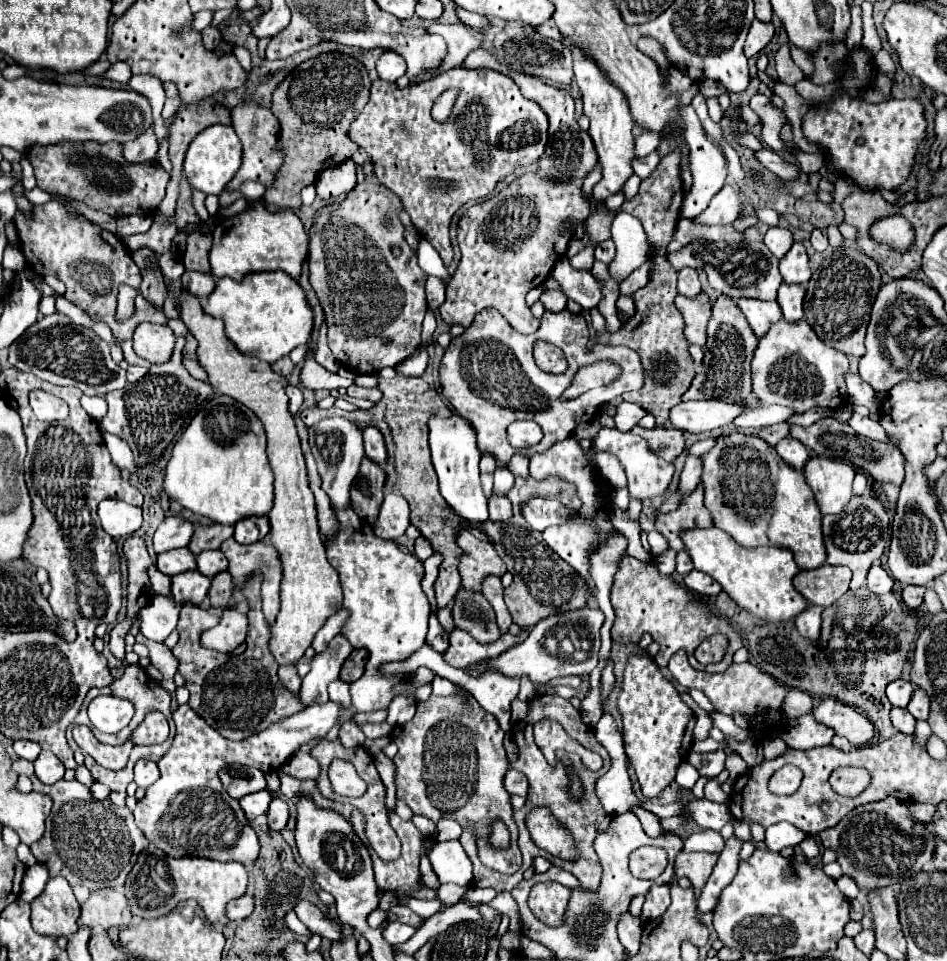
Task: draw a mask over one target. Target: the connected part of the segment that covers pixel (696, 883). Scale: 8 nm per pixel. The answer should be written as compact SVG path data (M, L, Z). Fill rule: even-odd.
M680 852L676 856L674 864L674 878L686 876L692 882L694 896L698 900L698 894L702 892L702 886L706 884L706 878L710 876L710 870L714 868L718 860L718 854L708 854L708 852Z

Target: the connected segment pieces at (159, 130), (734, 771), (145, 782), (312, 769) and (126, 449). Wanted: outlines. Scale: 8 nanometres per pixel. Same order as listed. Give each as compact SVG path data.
M132 76L130 82L128 82L128 86L134 92L138 92L138 94L142 94L142 96L148 98L148 102L152 106L154 120L156 120L156 136L158 136L158 140L162 140L162 136L166 132L164 120L160 116L162 106L164 106L164 100L166 100L164 90L162 90L162 82L158 78L154 78L154 76Z
M728 756L728 758L726 758L726 768L730 770L730 778L732 778L732 780L736 780L738 776L742 776L742 774L748 770L746 762L744 762L740 756Z
M140 758L134 766L134 782L140 786L140 788L148 788L150 784L154 784L158 780L160 772L158 772L158 766L156 762L152 760L146 760L146 758Z
M296 752L292 758L286 760L286 764L280 768L280 772L288 774L296 780L316 780L320 774L320 766L310 754Z
M107 432L103 434L103 437L105 445L110 452L112 462L116 466L128 469L131 474L135 474L138 468L134 464L134 457L128 444L121 438Z

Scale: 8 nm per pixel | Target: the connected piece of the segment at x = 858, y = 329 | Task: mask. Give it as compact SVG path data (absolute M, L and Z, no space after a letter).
M852 248L830 250L806 286L804 318L828 346L860 358L864 354L864 334L870 320L870 308L880 284L878 266L864 252Z

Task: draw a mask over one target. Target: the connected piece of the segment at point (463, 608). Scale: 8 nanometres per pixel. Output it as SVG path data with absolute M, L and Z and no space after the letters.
M460 592L454 598L452 614L454 614L456 628L470 632L480 644L496 642L502 636L496 624L494 610L482 594Z

